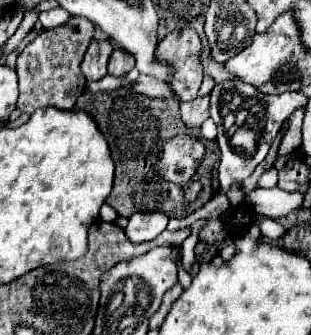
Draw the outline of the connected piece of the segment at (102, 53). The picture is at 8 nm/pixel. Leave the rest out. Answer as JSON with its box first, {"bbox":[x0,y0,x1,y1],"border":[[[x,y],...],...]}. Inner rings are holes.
{"bbox":[83,39,113,79],"border":[[[93,39],[87,53],[85,53],[85,59],[83,59],[83,75],[87,79],[101,79],[107,75],[107,61],[109,61],[109,55],[113,51],[113,45],[109,41],[103,41],[103,39]]]}

